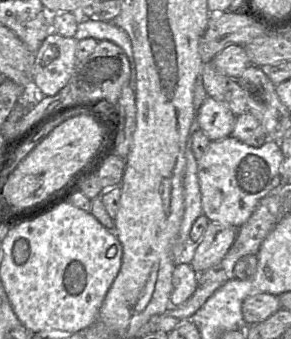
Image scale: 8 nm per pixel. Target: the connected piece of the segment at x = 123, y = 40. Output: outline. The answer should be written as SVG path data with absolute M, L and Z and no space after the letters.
M96 17L81 18L74 35L77 41L85 38L94 38L99 41L111 41L122 48L128 57L130 63L130 81L132 89L135 92L136 86L136 65L134 61L132 45L128 34L112 22L105 22L96 19Z

